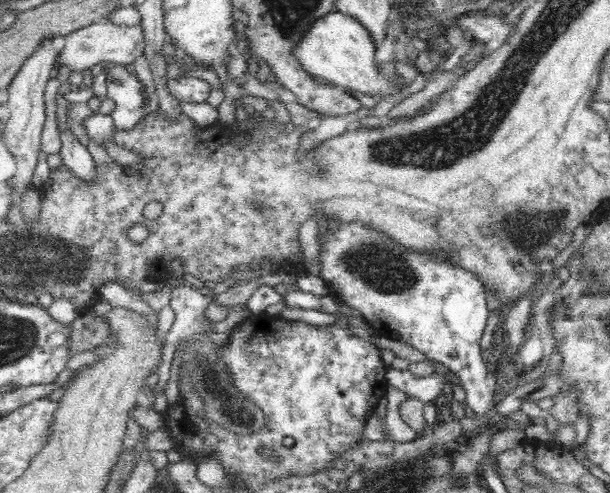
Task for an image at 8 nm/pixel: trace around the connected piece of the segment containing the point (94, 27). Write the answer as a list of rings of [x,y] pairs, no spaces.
[[[104,19],[68,34],[65,37],[65,45],[59,52],[58,62],[62,72],[82,73],[85,70],[92,71],[97,64],[108,66],[132,64],[137,58],[145,56],[144,54],[145,38],[140,24],[126,26],[125,24],[112,24]]]

